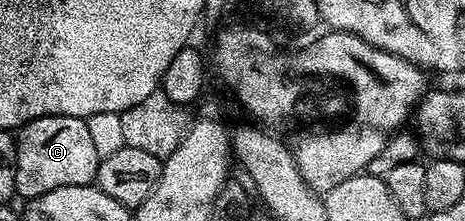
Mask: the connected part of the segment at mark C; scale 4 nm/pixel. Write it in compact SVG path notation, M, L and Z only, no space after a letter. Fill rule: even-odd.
M45 116L29 120L17 133L16 186L19 197L33 198L48 194L60 186L84 186L98 179L98 155L80 116Z

